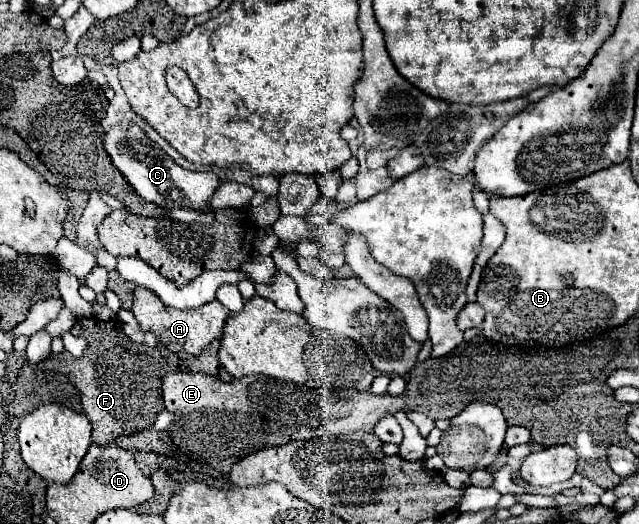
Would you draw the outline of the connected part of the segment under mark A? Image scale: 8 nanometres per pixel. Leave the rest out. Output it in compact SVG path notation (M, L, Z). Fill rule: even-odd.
M139 287L133 291L133 313L143 331L151 331L161 345L165 345L173 353L189 353L199 355L211 341L223 335L225 321L229 317L229 309L219 301L211 301L197 309L171 309L165 307L163 301L149 289Z

